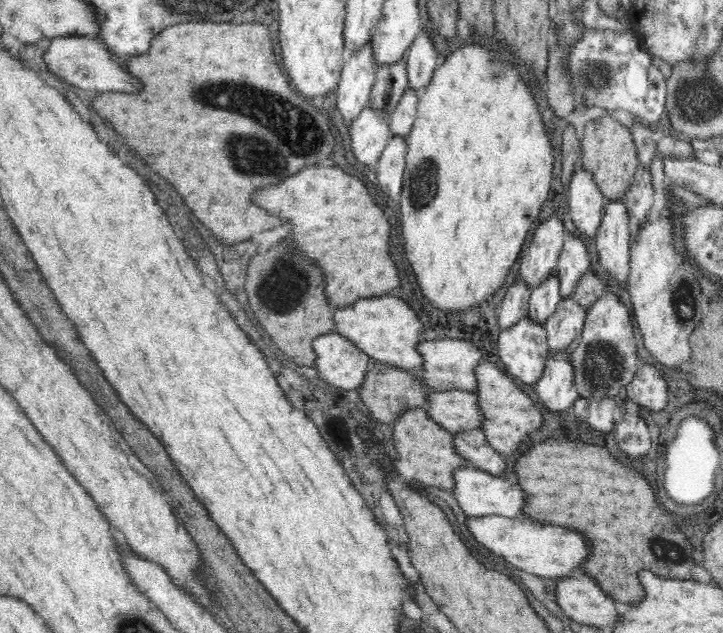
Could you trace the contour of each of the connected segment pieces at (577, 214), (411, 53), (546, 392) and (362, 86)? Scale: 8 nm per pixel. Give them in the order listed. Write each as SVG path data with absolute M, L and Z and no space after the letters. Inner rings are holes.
M579 166L572 174L568 186L570 188L566 188L566 192L568 192L570 218L578 234L590 240L599 231L603 219L602 209L606 202L602 199L602 193L594 183L592 175Z
M421 30L406 54L407 90L418 93L430 84L437 70L436 60L438 60L438 53L435 42L431 36Z
M570 349L549 355L542 378L533 386L538 402L542 404L540 407L548 413L564 412L579 399L572 365L568 361Z
M370 43L346 57L340 81L333 93L344 124L350 126L364 107L368 106L376 72L376 61L372 57Z

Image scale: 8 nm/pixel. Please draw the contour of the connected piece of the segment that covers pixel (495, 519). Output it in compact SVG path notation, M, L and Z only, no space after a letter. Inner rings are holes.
M497 515L484 517L470 517L466 520L470 536L486 548L490 554L504 558L512 566L536 574L536 576L560 578L579 573L578 568L583 564L588 554L586 542L578 532L572 529L554 525L543 525L527 518L505 518Z

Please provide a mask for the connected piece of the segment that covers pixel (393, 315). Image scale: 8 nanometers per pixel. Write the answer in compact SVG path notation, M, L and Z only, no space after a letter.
M396 293L372 298L358 298L350 306L333 308L334 332L352 342L355 347L368 355L369 360L382 365L414 373L420 370L422 359L416 353L419 335L423 332L414 309Z

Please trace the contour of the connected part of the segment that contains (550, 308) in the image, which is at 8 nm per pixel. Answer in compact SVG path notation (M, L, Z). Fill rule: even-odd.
M550 275L546 281L531 292L526 317L543 325L561 301L558 277Z

